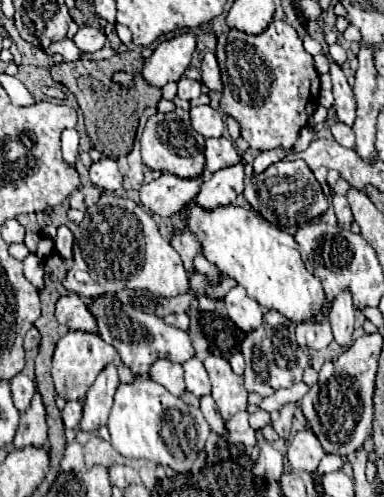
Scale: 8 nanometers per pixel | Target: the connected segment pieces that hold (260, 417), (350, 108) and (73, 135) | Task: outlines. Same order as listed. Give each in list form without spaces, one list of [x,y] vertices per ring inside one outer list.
[[[259,410],[259,412],[255,412],[255,414],[251,414],[251,416],[249,416],[249,424],[251,424],[251,428],[261,430],[263,426],[271,424],[271,418],[269,418],[269,414],[267,414],[265,410]]]
[[[329,62],[329,76],[333,80],[333,96],[335,96],[335,112],[337,118],[345,124],[353,124],[355,120],[355,96],[351,86],[347,84],[345,74],[341,72],[341,68],[337,66],[337,62]]]
[[[73,128],[71,130],[63,130],[61,142],[63,142],[63,148],[65,148],[65,152],[63,152],[65,162],[69,162],[73,166],[75,158],[77,158],[77,150],[79,150],[79,136],[77,136],[77,132]]]

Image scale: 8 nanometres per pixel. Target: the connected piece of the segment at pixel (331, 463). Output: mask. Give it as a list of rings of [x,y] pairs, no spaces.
[[[325,454],[319,468],[317,468],[317,474],[327,474],[327,472],[335,472],[335,470],[341,470],[343,468],[343,456],[339,454]]]

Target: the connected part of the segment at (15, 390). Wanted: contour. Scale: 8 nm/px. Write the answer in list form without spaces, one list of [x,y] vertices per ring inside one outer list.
[[[17,374],[13,380],[11,380],[11,394],[13,394],[13,402],[15,402],[15,408],[19,412],[25,412],[25,408],[29,408],[33,396],[35,396],[37,388],[35,388],[35,382],[29,380],[25,374]]]

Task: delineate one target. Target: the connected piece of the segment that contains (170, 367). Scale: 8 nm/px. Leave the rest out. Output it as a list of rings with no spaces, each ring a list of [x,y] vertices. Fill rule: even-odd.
[[[157,358],[151,368],[149,368],[149,378],[161,386],[165,386],[173,396],[181,396],[181,392],[185,390],[185,382],[183,382],[183,368],[177,362],[165,360],[165,358]]]

